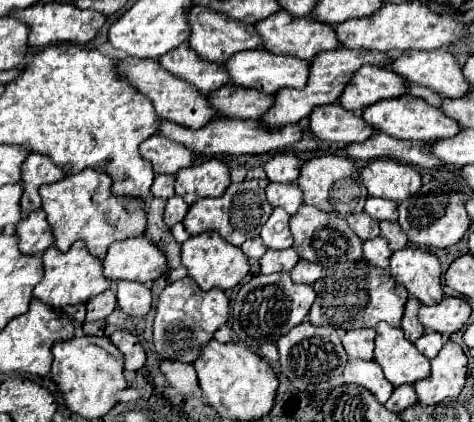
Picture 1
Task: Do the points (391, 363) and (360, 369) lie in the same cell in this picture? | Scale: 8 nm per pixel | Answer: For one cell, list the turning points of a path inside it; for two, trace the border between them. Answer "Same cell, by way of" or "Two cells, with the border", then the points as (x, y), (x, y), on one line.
Two cells, with the border (374, 359), (383, 369), (385, 378), (394, 387)

